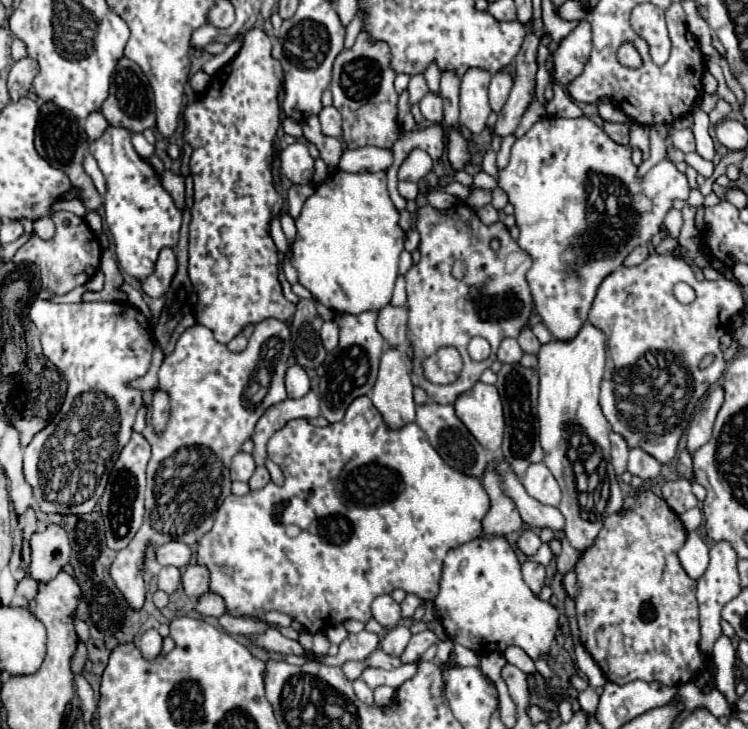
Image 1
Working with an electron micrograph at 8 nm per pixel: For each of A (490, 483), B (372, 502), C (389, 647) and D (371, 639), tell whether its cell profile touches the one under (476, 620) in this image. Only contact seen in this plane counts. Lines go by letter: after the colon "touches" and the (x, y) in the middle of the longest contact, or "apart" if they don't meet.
A: touches (493, 536)
B: touches (443, 562)
C: apart
D: apart

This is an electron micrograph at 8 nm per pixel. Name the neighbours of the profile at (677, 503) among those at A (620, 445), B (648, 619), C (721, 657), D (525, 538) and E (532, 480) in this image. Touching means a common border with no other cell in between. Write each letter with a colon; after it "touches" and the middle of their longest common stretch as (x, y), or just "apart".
A: apart
B: touches (669, 505)
C: apart
D: apart
E: apart

